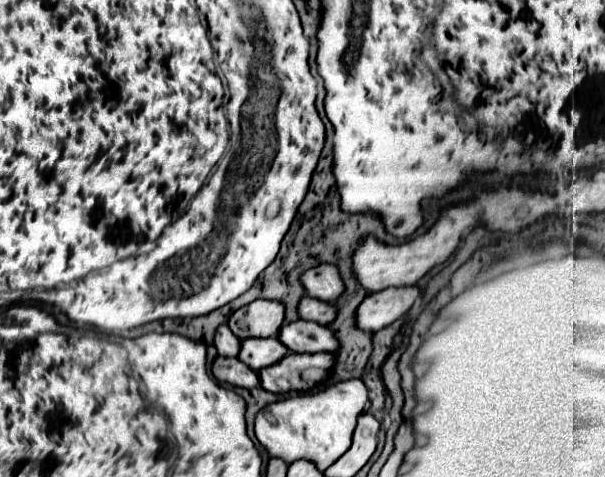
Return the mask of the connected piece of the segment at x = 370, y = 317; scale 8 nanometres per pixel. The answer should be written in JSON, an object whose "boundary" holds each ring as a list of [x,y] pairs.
{"boundary":[[[417,286],[387,288],[377,294],[369,294],[355,312],[355,326],[363,332],[375,334],[401,318],[413,306],[419,294],[421,292]]]}

